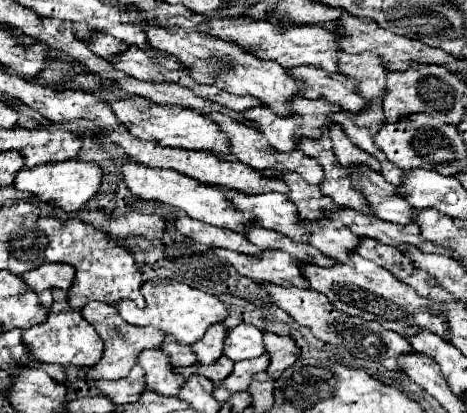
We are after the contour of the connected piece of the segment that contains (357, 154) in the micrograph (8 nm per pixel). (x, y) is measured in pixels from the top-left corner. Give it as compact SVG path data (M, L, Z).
M334 123L330 125L330 139L332 139L332 149L334 149L334 155L338 159L338 163L344 167L350 167L350 165L370 165L374 171L380 171L380 163L376 157L372 157L370 153L362 151L360 147L356 147L350 137L344 133L344 129Z

